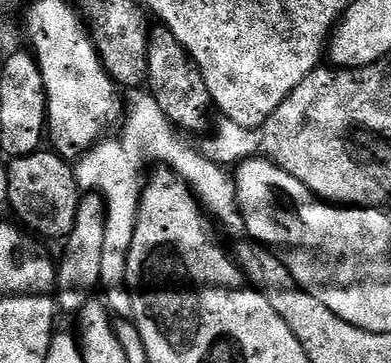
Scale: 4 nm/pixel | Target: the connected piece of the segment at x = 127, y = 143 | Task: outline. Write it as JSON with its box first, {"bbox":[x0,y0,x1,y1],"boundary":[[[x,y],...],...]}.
{"bbox":[73,88,246,319],"boundary":[[[129,88],[124,91],[120,126],[117,138],[102,137],[101,141],[76,159],[73,179],[77,182],[78,191],[99,194],[105,203],[101,272],[103,294],[105,290],[103,298],[108,309],[118,319],[128,319],[131,315],[131,295],[125,287],[127,256],[131,250],[131,240],[135,236],[137,204],[141,200],[143,179],[147,174],[145,165],[148,162],[157,162],[153,164],[160,164],[176,172],[200,202],[206,215],[216,225],[218,222],[231,237],[244,239],[246,232],[234,175],[226,167],[205,158],[200,149],[188,146],[183,140],[185,138],[169,123],[167,116],[163,116],[163,108],[159,108],[155,96],[151,96],[148,89]]]}

